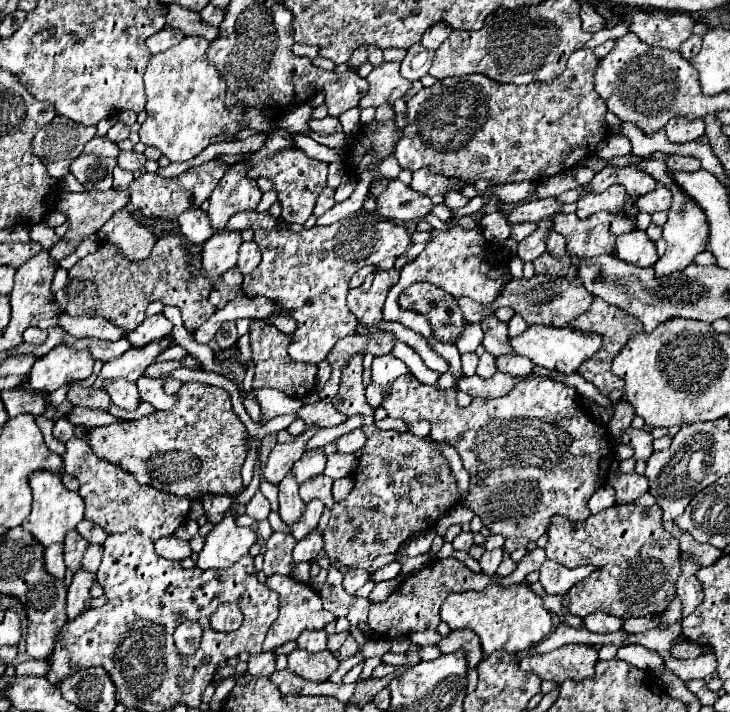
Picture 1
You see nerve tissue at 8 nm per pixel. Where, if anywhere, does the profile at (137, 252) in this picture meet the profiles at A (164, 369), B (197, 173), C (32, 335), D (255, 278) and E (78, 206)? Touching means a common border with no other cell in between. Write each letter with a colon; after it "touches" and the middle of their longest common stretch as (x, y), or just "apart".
A: apart
B: touches (132, 210)
C: apart
D: apart
E: touches (110, 218)

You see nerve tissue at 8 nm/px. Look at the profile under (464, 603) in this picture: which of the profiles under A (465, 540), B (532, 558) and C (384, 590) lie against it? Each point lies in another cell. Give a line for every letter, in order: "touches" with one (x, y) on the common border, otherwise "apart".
A: apart
B: touches (508, 584)
C: apart

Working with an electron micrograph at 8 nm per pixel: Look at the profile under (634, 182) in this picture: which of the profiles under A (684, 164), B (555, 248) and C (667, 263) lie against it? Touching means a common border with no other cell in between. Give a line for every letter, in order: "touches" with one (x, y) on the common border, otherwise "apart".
A: apart
B: apart
C: touches (650, 174)

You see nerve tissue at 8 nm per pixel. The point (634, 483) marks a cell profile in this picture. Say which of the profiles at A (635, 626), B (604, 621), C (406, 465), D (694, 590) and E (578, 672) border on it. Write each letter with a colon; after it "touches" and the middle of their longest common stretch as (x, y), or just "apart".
A: apart
B: apart
C: apart
D: apart
E: apart

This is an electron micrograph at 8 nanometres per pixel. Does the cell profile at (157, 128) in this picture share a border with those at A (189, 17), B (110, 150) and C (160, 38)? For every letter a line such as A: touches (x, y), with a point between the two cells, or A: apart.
A: touches (199, 36)
B: apart
C: touches (169, 47)

